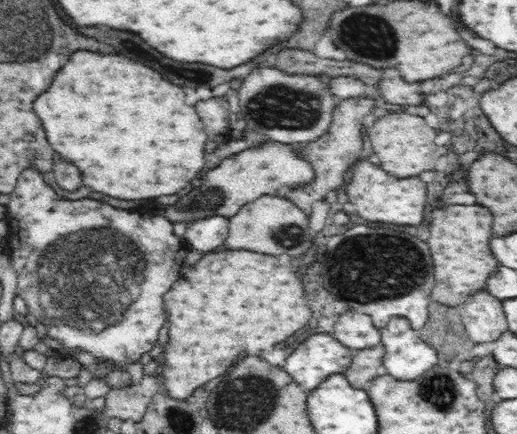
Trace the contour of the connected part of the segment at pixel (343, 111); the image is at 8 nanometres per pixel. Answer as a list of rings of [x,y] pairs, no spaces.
[[[369,97],[346,98],[337,102],[332,113],[331,128],[318,142],[308,145],[297,145],[293,152],[301,157],[301,160],[309,162],[313,170],[313,179],[297,187],[282,187],[278,190],[280,197],[291,200],[298,208],[301,208],[308,216],[312,214],[312,204],[318,200],[324,200],[328,192],[338,190],[344,184],[344,175],[348,174],[349,167],[358,162],[362,154],[362,119],[366,114],[377,110],[374,100]]]

